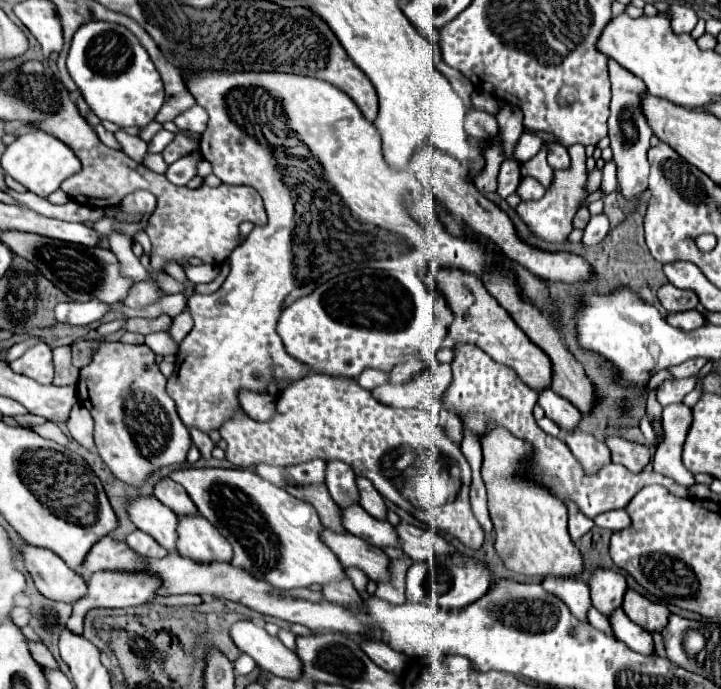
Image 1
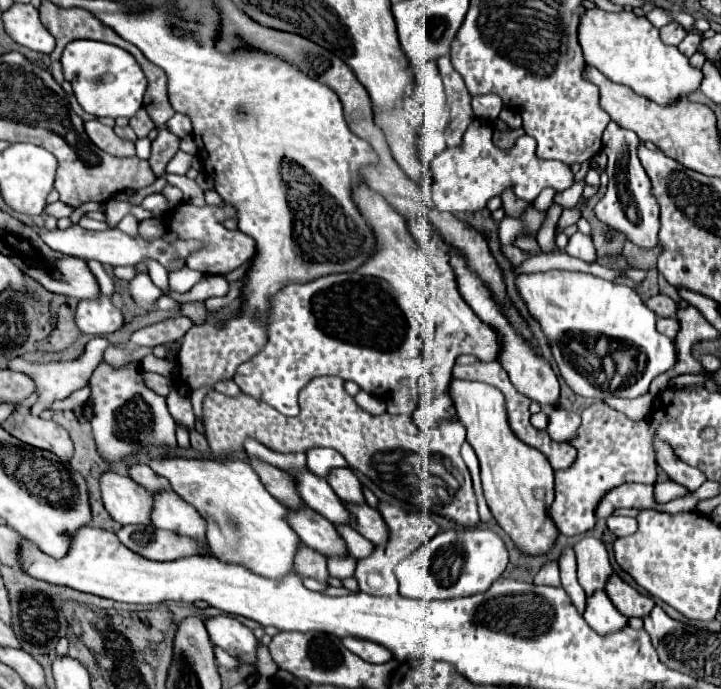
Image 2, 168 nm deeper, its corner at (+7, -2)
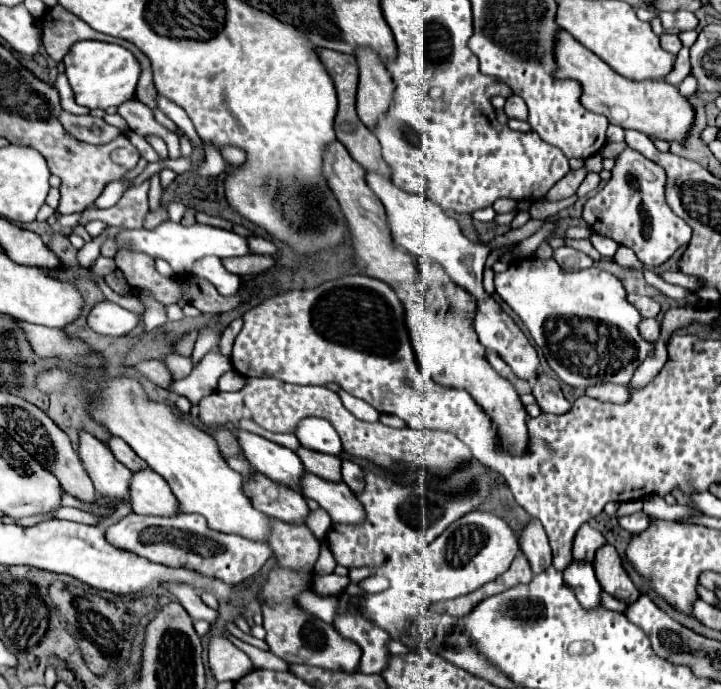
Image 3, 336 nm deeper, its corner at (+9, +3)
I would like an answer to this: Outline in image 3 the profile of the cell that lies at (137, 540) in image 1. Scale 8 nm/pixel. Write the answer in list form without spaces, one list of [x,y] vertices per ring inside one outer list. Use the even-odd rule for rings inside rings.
[[[135,512],[127,514],[117,524],[105,530],[107,542],[115,548],[135,552],[151,562],[167,564],[173,568],[195,568],[207,576],[219,576],[227,584],[241,584],[249,576],[261,570],[261,566],[273,556],[269,544],[255,544],[253,540],[215,532],[207,526],[207,520],[199,514],[177,514],[175,518],[155,518],[139,516]]]

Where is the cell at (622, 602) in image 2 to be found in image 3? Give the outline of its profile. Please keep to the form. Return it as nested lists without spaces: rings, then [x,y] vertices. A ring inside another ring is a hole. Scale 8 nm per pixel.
[[[605,544],[599,550],[599,556],[595,556],[593,568],[595,568],[601,588],[607,594],[611,594],[613,598],[617,598],[625,604],[633,604],[641,596],[639,590],[635,588],[635,584],[631,582],[631,578],[627,576],[627,572],[623,570],[621,558],[613,546]]]

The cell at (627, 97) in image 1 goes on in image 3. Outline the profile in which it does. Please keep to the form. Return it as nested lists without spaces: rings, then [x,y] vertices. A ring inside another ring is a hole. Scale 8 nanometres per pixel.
[[[627,146],[615,158],[615,166],[611,170],[611,180],[607,182],[607,186],[587,200],[583,208],[583,220],[591,226],[593,232],[629,246],[647,268],[655,268],[671,258],[673,252],[679,246],[685,246],[691,238],[691,228],[667,206],[663,188],[663,168]]]

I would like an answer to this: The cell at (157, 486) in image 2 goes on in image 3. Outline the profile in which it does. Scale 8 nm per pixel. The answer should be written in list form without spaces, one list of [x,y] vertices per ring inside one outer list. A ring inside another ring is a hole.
[[[111,438],[109,442],[107,442],[107,446],[109,446],[109,450],[113,452],[113,456],[121,462],[121,464],[125,464],[129,470],[145,470],[145,468],[149,468],[147,466],[147,462],[143,462],[143,460],[139,460],[139,456],[135,456],[135,452],[127,446],[127,444],[123,444],[123,440],[119,440],[119,438]]]

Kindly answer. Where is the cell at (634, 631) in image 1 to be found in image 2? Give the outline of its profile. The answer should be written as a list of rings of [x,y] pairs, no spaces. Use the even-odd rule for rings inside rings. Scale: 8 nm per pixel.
[[[603,589],[587,597],[583,617],[589,623],[589,627],[601,635],[615,633],[627,625],[627,617],[615,609],[615,605],[609,601]]]

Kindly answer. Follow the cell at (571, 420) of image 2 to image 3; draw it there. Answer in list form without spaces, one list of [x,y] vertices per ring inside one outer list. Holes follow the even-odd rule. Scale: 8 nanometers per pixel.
[[[541,374],[539,382],[533,384],[533,396],[539,408],[547,414],[565,414],[571,410],[571,404],[563,396],[557,380],[549,378],[547,374]]]

